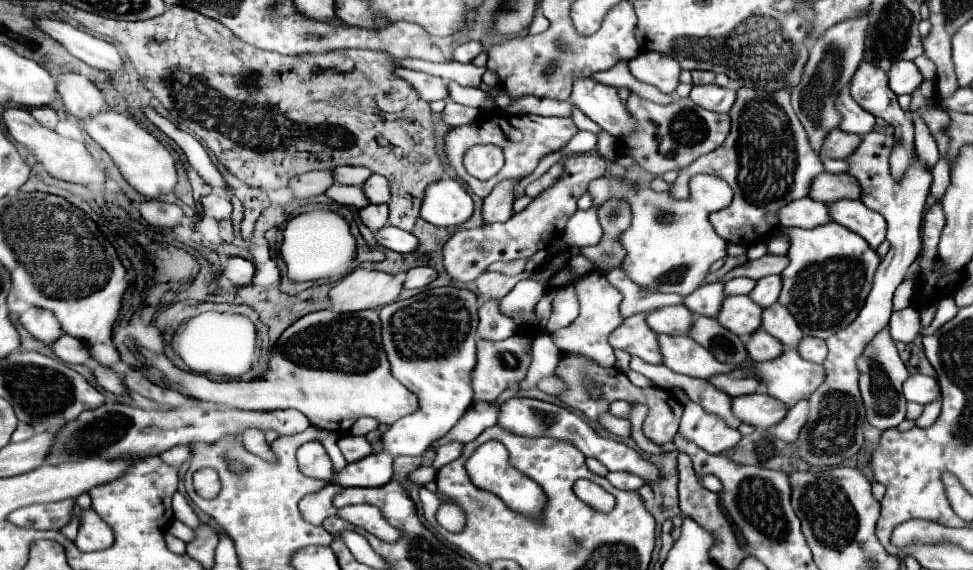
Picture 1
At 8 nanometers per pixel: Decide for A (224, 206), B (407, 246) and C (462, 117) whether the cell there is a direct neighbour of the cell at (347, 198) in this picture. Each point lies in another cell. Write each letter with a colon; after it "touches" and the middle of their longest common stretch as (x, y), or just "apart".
A: apart
B: apart
C: apart

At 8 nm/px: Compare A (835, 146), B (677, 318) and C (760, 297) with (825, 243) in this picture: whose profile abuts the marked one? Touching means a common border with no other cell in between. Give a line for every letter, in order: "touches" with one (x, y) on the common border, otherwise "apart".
A: apart
B: apart
C: touches (780, 287)

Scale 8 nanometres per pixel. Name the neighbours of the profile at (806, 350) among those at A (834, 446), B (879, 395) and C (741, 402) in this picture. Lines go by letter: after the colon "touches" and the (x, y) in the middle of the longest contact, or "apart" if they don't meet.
A: touches (828, 351)
B: apart
C: apart

